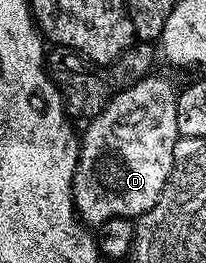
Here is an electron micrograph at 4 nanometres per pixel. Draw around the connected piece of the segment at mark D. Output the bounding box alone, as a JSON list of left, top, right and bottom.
[73,75,180,227]

